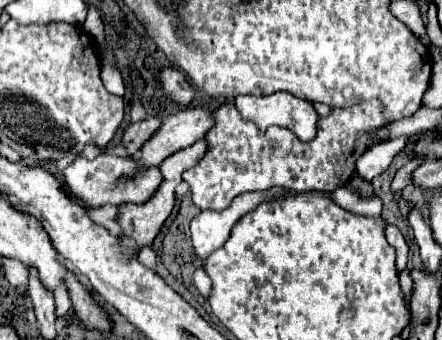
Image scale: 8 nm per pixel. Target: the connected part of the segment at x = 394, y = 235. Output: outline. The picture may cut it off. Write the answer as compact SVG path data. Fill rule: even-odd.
M387 224L385 228L385 236L390 245L392 245L395 249L395 265L397 270L404 270L407 266L409 248L403 235L396 226Z

